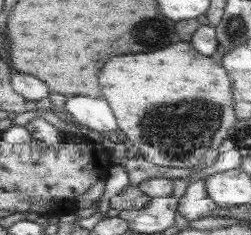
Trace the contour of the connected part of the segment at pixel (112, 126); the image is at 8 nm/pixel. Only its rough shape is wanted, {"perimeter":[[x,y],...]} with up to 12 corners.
{"perimeter":[[67,97],[73,123],[99,133],[118,132],[102,98]]}

